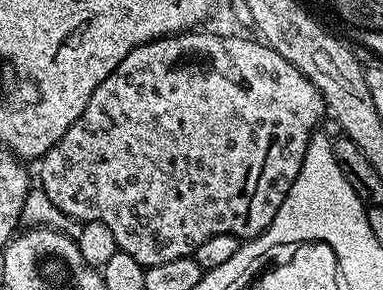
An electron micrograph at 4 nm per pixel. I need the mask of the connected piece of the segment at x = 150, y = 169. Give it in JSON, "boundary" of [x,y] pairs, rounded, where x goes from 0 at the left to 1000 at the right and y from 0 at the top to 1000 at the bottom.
{"boundary":[[[512,100],[475,121],[439,121],[433,134],[405,134],[394,148],[373,148],[366,162],[352,162],[342,172],[326,197],[326,210],[316,210],[316,224],[305,224],[305,238],[295,252],[285,252],[285,266],[274,266],[274,279],[264,279],[264,293],[253,293],[253,307],[243,321],[243,334],[232,334],[232,362],[222,362],[211,403],[201,403],[201,417],[191,417],[191,431],[175,438],[162,472],[115,528],[107,559],[99,566],[104,572],[102,617],[97,603],[99,641],[125,672],[138,707],[172,741],[178,759],[204,762],[217,776],[232,766],[264,766],[295,803],[308,862],[337,872],[337,886],[347,886],[347,900],[366,907],[376,928],[399,914],[420,914],[431,900],[462,900],[462,886],[507,883],[514,845],[527,845],[535,831],[546,831],[546,817],[603,810],[627,831],[668,824],[708,772],[713,748],[723,748],[723,721],[734,721],[734,707],[765,638],[765,624],[775,624],[775,597],[786,597],[786,569],[796,555],[796,514],[807,500],[815,462],[836,434],[836,421],[849,397],[843,324],[828,314],[822,297],[765,221],[744,210],[744,197],[734,197],[734,183],[723,183],[710,162],[697,159],[695,148],[668,141],[663,131],[655,138],[632,134],[624,121],[548,121],[546,110],[530,103],[540,100]]]}

